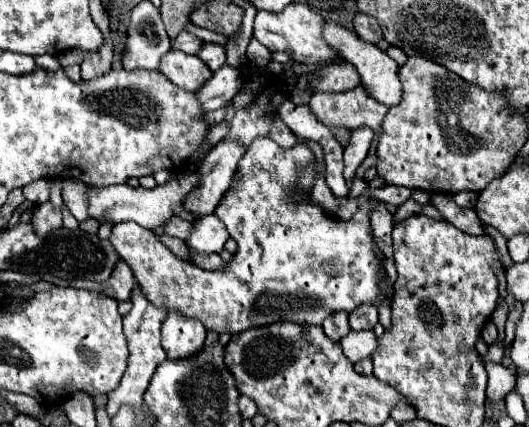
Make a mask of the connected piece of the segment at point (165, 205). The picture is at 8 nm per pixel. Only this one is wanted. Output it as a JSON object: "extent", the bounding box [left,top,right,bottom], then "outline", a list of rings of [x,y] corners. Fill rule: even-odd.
{"extent":[86,173,198,229],"outline":[[[174,173],[170,175],[166,185],[158,185],[154,189],[144,187],[130,187],[130,185],[110,185],[110,187],[88,187],[86,191],[86,203],[88,203],[88,215],[94,219],[108,219],[110,223],[124,223],[134,221],[142,225],[144,229],[154,229],[166,223],[172,215],[176,205],[182,203],[182,199],[192,191],[192,185],[196,185],[198,177],[194,173]]]}

